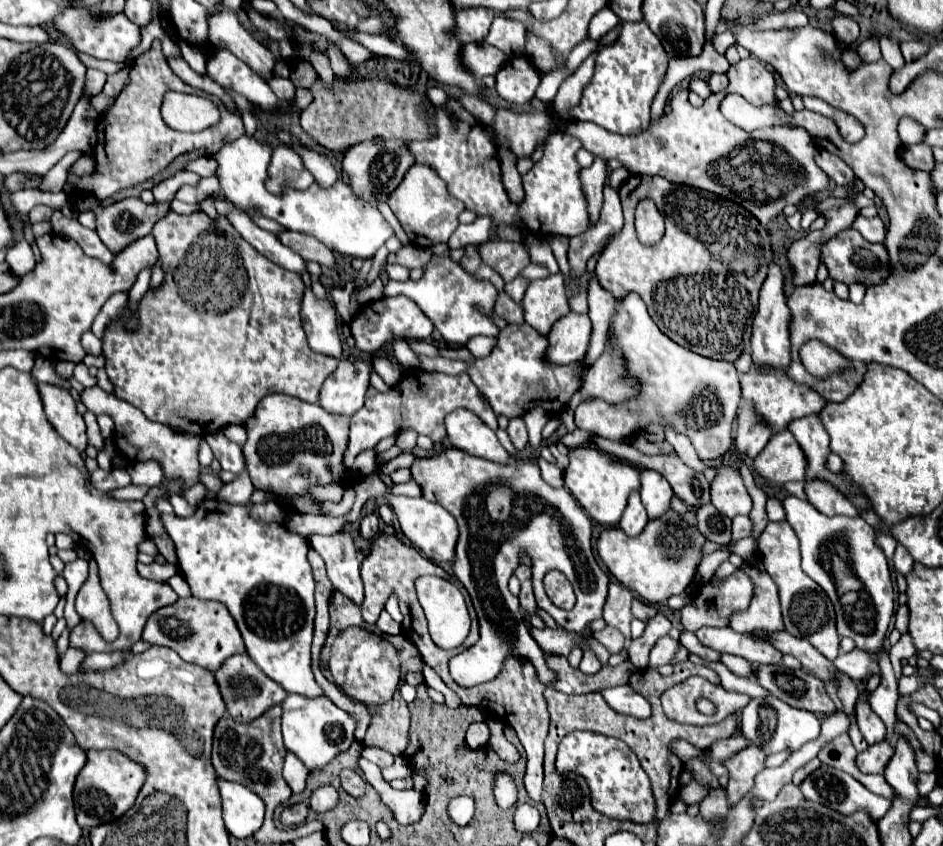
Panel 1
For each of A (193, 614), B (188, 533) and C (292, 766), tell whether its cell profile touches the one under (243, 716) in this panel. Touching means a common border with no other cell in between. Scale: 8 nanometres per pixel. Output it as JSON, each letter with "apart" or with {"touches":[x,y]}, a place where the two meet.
{"A":{"touches":[229,658]},"B":{"touches":[266,674]},"C":"apart"}

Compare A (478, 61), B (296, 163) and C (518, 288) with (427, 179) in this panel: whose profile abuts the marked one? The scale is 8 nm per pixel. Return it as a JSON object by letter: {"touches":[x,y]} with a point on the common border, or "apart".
{"A":"apart","B":"apart","C":"apart"}

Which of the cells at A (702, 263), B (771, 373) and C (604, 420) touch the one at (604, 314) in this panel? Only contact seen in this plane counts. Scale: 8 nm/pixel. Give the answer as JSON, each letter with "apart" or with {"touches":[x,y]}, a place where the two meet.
{"A":{"touches":[603,288]},"B":"apart","C":{"touches":[613,314]}}

